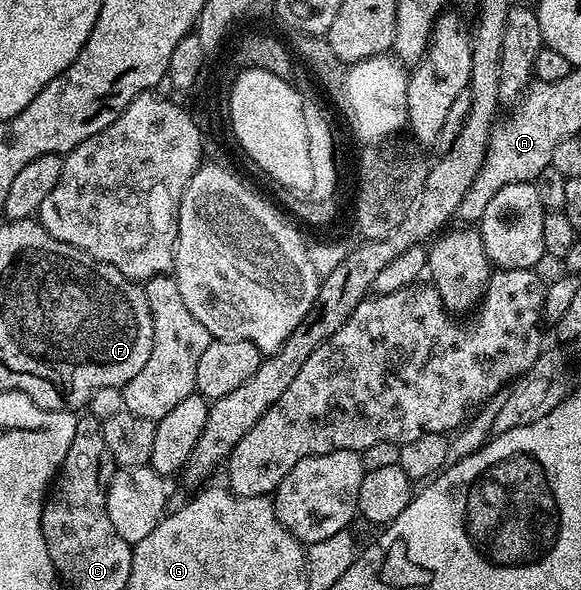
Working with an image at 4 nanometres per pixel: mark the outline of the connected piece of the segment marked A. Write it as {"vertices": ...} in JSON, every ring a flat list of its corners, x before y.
{"vertices":[[557,82,532,83,516,103,512,118,494,125,489,135,488,154,457,210,458,219,463,219,460,221,469,224,480,221,487,204,503,186,536,181,538,174,552,165,555,148,549,148,549,88,557,88]]}

